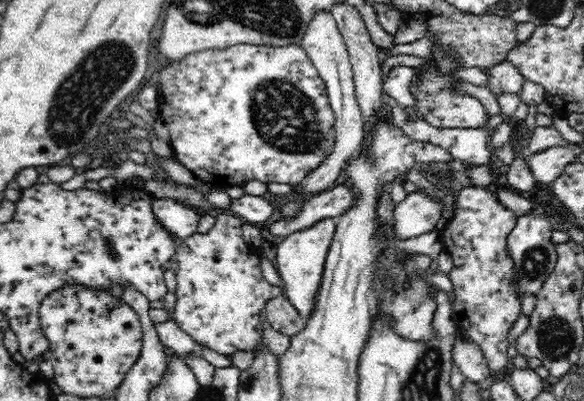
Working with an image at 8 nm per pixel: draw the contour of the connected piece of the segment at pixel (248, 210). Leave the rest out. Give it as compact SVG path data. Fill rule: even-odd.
M246 193L240 198L230 200L229 212L248 224L262 227L272 216L274 208L263 197Z

